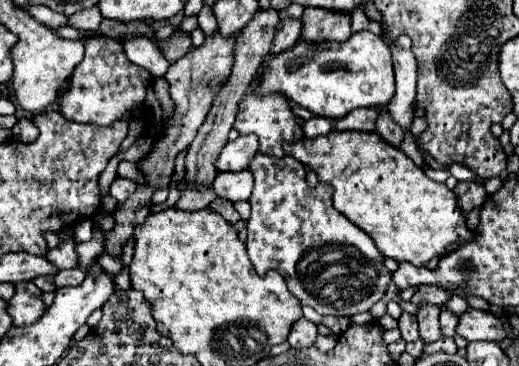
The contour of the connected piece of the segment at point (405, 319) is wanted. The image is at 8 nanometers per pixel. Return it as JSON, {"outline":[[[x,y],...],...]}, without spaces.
{"outline":[[[402,313],[398,319],[398,329],[400,329],[404,341],[416,341],[418,339],[418,321],[414,315]]]}

